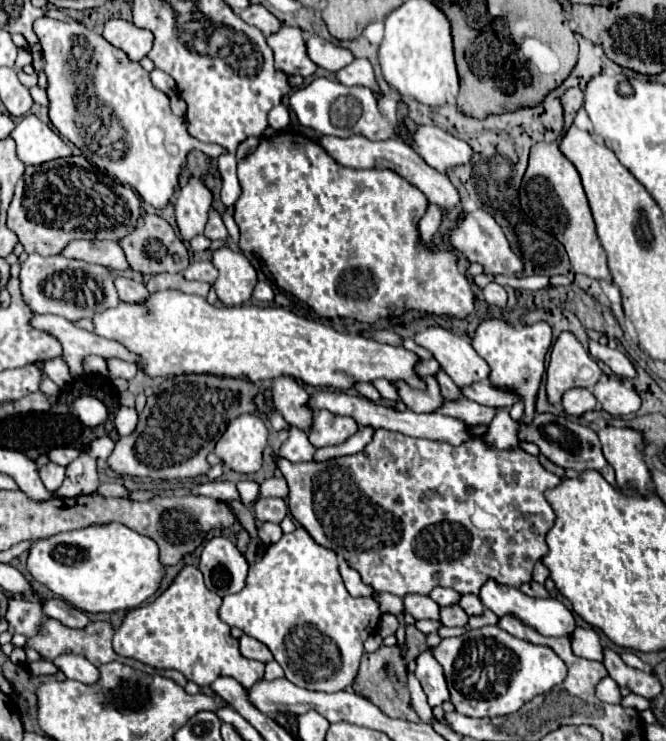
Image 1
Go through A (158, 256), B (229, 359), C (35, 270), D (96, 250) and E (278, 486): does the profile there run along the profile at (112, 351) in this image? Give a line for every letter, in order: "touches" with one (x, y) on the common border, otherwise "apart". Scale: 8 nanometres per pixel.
A: apart
B: touches (122, 345)
C: touches (55, 314)
D: apart
E: apart

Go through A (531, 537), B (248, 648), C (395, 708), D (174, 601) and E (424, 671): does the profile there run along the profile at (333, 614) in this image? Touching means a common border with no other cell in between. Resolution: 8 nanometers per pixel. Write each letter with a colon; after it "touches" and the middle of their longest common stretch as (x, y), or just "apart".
A: touches (315, 541)
B: touches (261, 642)
C: touches (356, 672)
D: touches (220, 616)
E: apart

